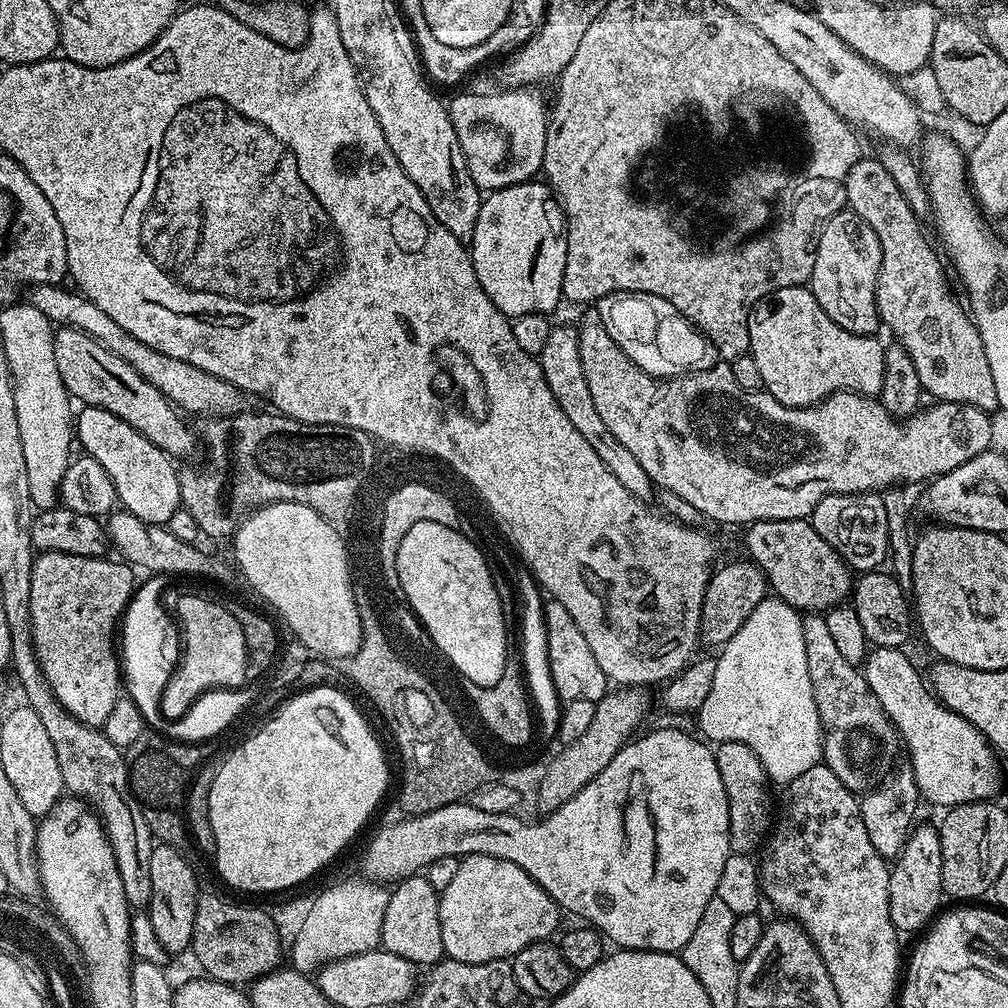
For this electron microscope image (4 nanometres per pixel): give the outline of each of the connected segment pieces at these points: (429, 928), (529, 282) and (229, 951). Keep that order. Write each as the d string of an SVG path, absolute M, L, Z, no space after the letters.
M427 875L406 876L389 891L380 943L383 951L398 954L417 966L431 966L445 959L440 921L440 893L434 890L434 886L430 886Z
M543 179L489 191L481 199L470 255L482 290L503 316L552 314L562 304L567 245L564 210Z
M208 892L205 894L197 895L196 897L196 913L194 914L194 934L192 935L192 947L190 949L191 955L196 955L196 960L205 968L207 975L214 980L221 980L224 984L230 984L233 986L248 986L253 982L265 976L267 972L277 971L281 967L282 961L280 961L280 955L283 954L285 945L282 943L279 932L275 928L275 924L272 921L269 913L260 908L251 908L248 904L235 904L232 900L223 900L220 896L215 896L214 893Z

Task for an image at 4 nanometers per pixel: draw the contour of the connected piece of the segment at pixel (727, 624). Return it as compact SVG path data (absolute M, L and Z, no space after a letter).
M751 559L736 560L733 564L724 564L715 569L708 579L706 594L702 602L702 618L700 619L700 644L716 644L723 646L737 634L746 618L754 608L769 595L768 579L764 572Z

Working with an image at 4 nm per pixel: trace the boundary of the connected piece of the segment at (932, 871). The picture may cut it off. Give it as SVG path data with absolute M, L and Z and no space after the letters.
M923 822L917 823L908 834L908 841L904 844L899 856L895 857L891 865L888 877L890 878L890 918L894 922L897 933L916 932L927 929L932 924L934 917L941 911L940 896L945 895L942 886L942 842L940 841L940 829Z

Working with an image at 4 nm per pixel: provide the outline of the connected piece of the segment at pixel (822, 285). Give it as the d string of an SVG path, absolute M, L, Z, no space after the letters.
M841 210L833 214L820 229L816 237L816 257L810 287L814 298L818 298L818 306L826 310L826 314L842 330L850 330L850 334L876 336L881 331L880 315L876 305L876 279L880 269L880 247L878 234L870 230L870 226L858 214L851 210Z

